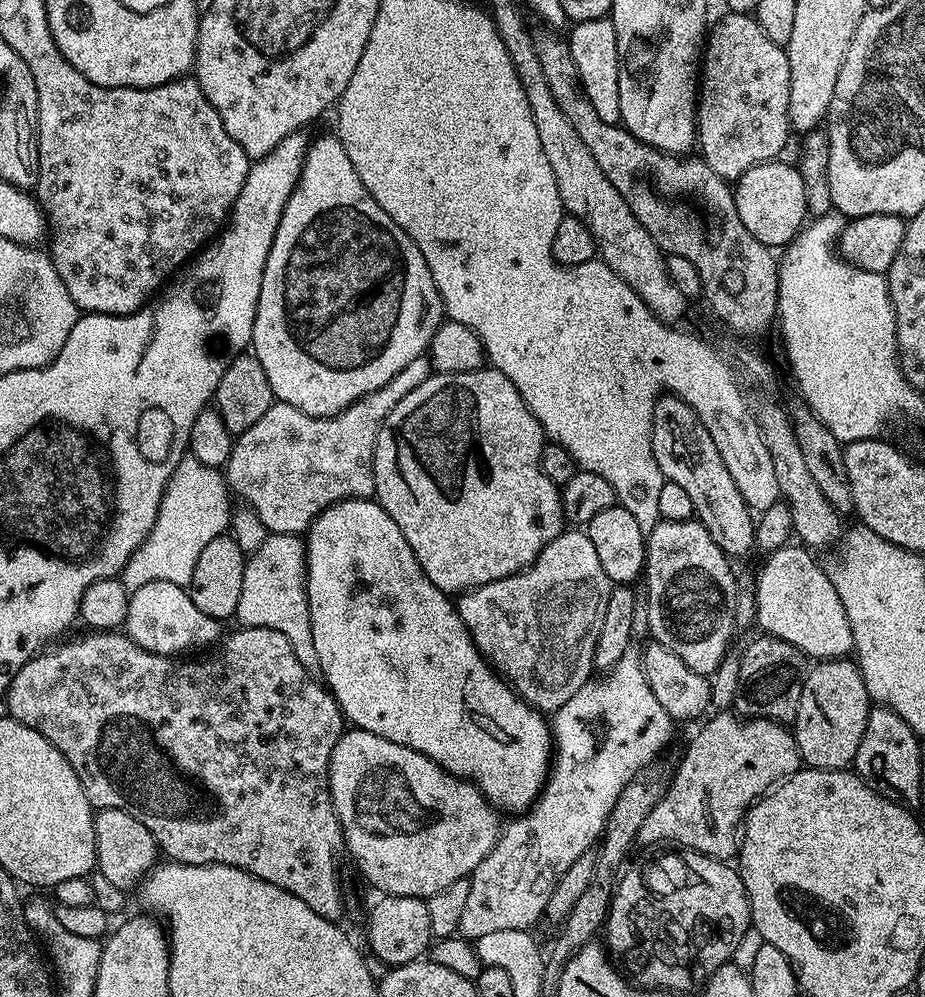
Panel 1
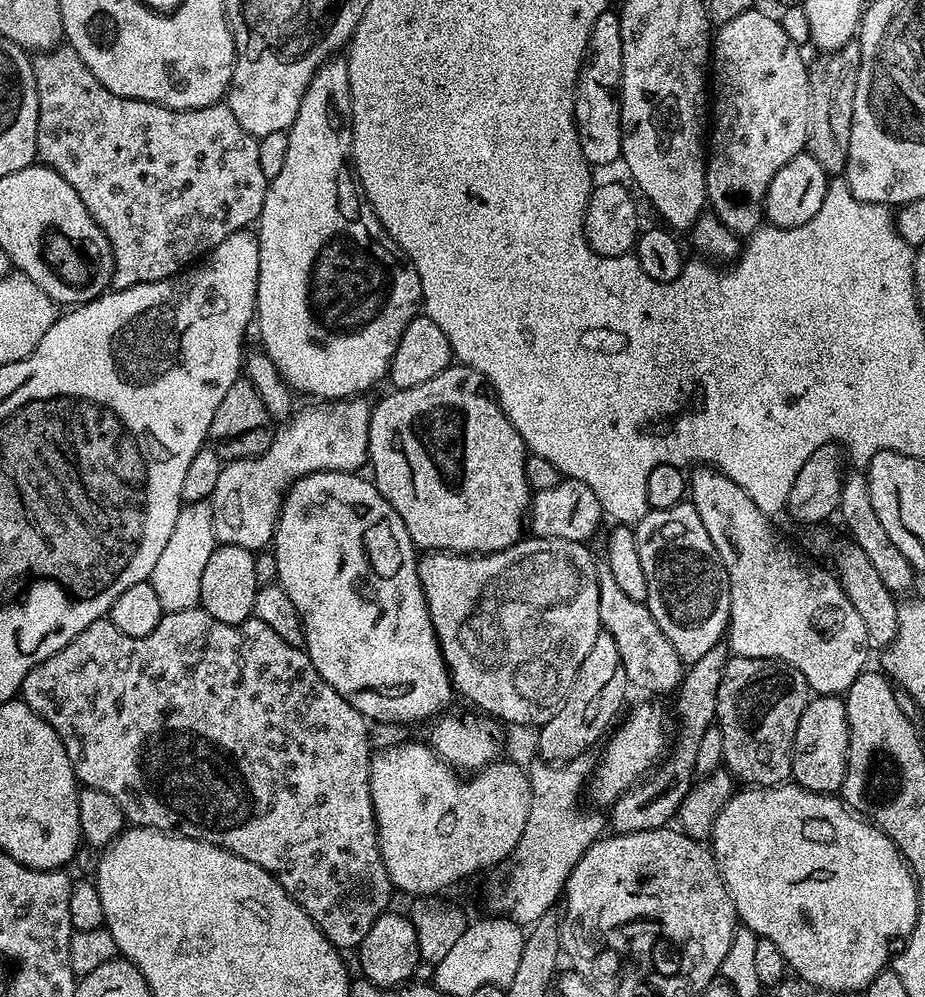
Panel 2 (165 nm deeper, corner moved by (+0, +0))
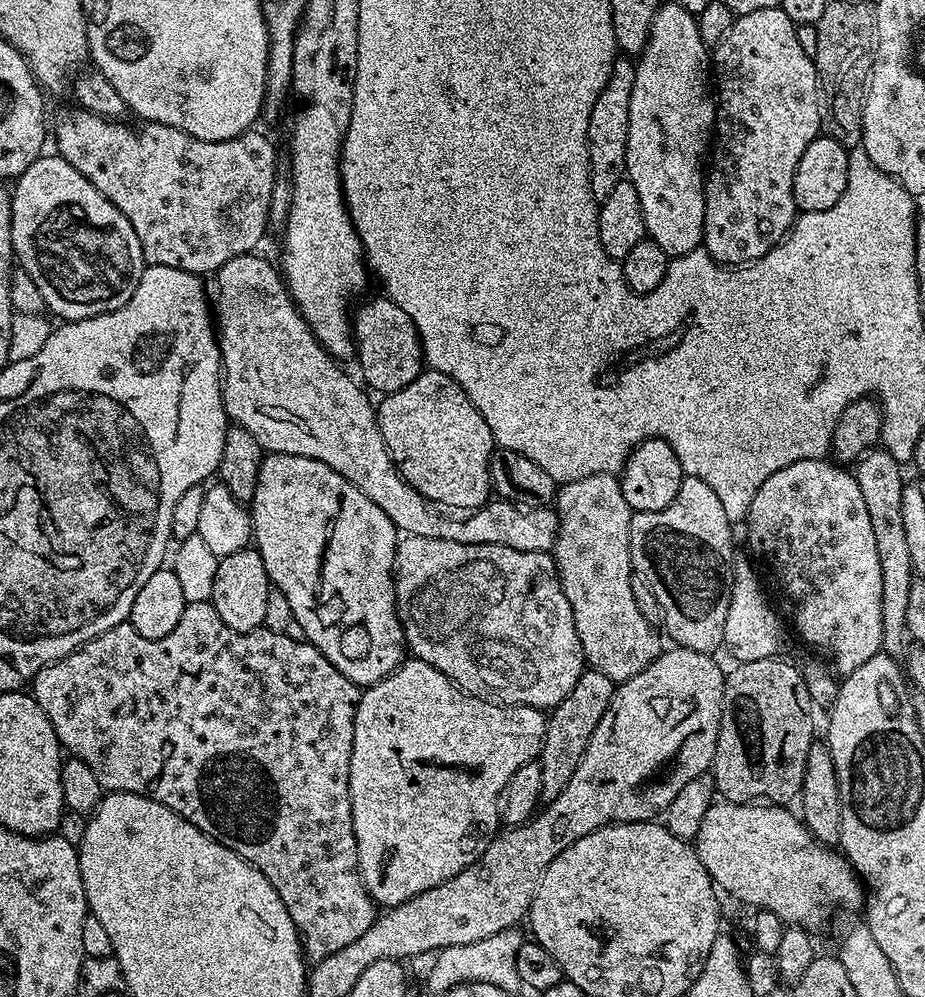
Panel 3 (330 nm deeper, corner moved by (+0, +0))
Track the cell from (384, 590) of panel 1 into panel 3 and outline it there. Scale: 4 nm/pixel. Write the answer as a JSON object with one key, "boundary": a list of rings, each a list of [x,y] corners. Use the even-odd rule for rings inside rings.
{"boundary":[[[274,452],[263,457],[258,470],[257,485],[254,488],[254,494],[250,503],[250,515],[252,517],[252,538],[254,547],[260,553],[262,562],[266,566],[266,574],[271,587],[277,588],[286,596],[290,602],[292,619],[295,627],[300,627],[303,639],[313,644],[322,655],[329,660],[350,682],[361,686],[376,684],[392,673],[395,668],[405,659],[406,645],[404,643],[404,631],[400,625],[400,619],[396,613],[396,578],[394,575],[394,565],[396,562],[396,545],[398,543],[398,533],[396,527],[382,514],[379,506],[374,506],[354,482],[346,482],[342,474],[330,470],[326,462],[318,462],[314,458],[302,458],[301,456],[291,456]]]}

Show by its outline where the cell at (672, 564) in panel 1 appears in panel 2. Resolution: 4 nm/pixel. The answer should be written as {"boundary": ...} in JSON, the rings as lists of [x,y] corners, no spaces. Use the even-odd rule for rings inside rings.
{"boundary":[[[681,502],[673,508],[649,510],[637,519],[634,531],[638,558],[646,573],[646,603],[654,622],[658,622],[662,634],[670,638],[681,660],[691,662],[702,658],[702,654],[706,654],[710,646],[725,639],[730,618],[730,582],[722,558],[718,550],[714,550],[714,542],[710,542],[710,534],[706,534],[702,518],[698,518],[698,510],[688,502]]]}

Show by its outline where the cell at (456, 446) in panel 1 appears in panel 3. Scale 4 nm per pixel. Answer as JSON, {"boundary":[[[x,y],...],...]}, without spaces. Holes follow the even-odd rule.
{"boundary":[[[425,370],[418,378],[414,378],[414,382],[410,382],[410,386],[397,392],[389,392],[381,400],[384,401],[376,408],[376,421],[388,447],[388,455],[396,463],[401,478],[407,484],[414,486],[418,494],[445,509],[471,510],[488,503],[488,457],[494,451],[490,426],[486,426],[486,418],[482,418],[474,402],[470,402],[470,398],[464,393],[462,386],[454,382],[454,378],[441,372]]]}

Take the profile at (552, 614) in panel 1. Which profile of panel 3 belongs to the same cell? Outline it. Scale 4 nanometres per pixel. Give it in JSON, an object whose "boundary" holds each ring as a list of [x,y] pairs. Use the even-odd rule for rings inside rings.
{"boundary":[[[404,536],[396,545],[396,562],[394,565],[396,578],[396,613],[404,631],[404,643],[407,651],[415,659],[434,666],[462,692],[469,694],[492,694],[488,692],[504,692],[508,688],[509,705],[525,704],[541,710],[555,709],[557,704],[574,690],[574,682],[586,671],[586,661],[582,642],[578,638],[578,630],[574,626],[574,614],[570,610],[570,602],[566,602],[566,594],[560,585],[560,575],[556,573],[556,561],[552,552],[523,552],[510,550],[510,546],[490,546],[489,544],[463,544],[453,540],[439,540],[425,536]]]}

